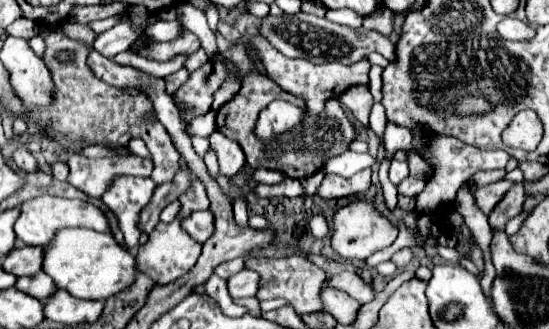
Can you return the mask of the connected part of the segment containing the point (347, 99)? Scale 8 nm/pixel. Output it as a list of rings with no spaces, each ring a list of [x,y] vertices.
[[[352,86],[348,88],[348,92],[344,92],[344,96],[340,96],[340,102],[350,108],[352,116],[362,122],[364,128],[368,128],[368,116],[370,116],[370,108],[372,108],[372,96],[368,92],[368,86]]]

